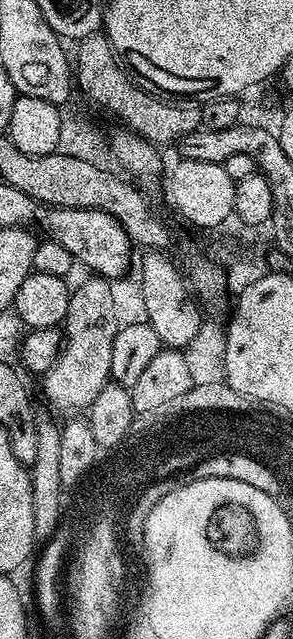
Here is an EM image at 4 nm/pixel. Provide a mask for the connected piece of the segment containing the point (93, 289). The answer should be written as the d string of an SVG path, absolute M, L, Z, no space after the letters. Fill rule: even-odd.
M90 276L87 282L73 287L64 323L64 345L52 368L40 378L42 394L55 415L78 416L89 411L92 400L111 381L112 340L116 340L120 319L114 315L114 290L110 286L107 279Z

